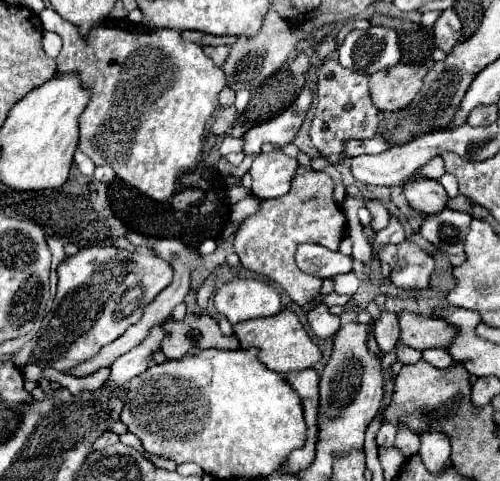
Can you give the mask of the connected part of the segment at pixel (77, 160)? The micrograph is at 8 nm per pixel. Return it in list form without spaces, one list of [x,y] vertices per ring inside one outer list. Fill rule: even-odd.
[[[76,148],[76,154],[74,154],[74,163],[78,166],[78,170],[84,174],[84,176],[93,176],[94,174],[94,162],[80,150]]]

